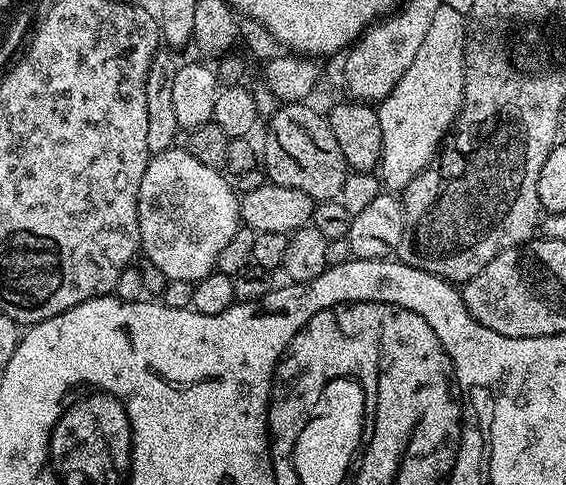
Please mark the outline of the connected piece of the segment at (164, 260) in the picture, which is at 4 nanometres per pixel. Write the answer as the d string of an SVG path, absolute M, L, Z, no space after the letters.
M179 149L163 151L149 158L148 164L146 165L146 173L142 173L142 185L138 189L138 229L140 230L140 245L142 255L145 255L143 258L147 260L147 262L153 263L162 269L162 273L165 274L168 280L177 279L178 281L195 284L196 280L206 277L211 271L216 270L218 253L222 253L222 248L229 243L230 237L234 237L234 233L242 225L240 221L238 191L235 191L227 181L229 182L217 168L211 167L210 165L202 165L202 161L198 161L198 157L191 155L187 149L180 149L180 151Z

